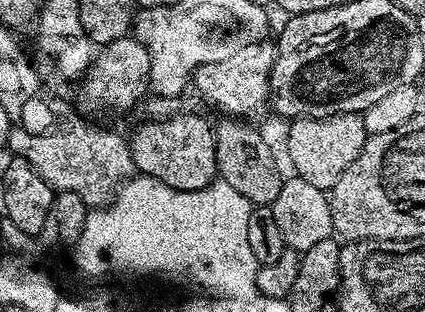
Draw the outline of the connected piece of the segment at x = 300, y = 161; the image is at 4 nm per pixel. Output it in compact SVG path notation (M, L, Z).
M360 114L332 115L326 119L295 119L288 124L289 136L285 139L285 147L289 150L289 163L295 175L328 192L343 177L347 165L359 157L363 149L367 132Z

